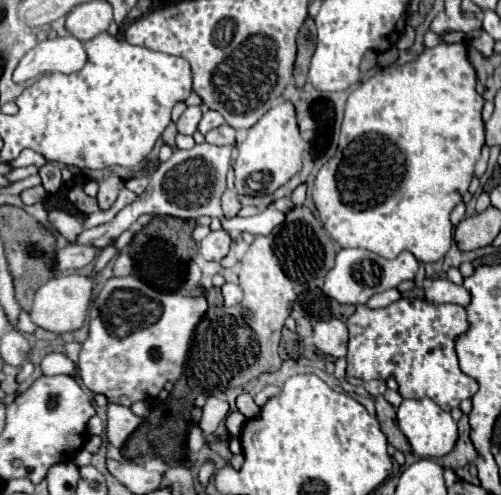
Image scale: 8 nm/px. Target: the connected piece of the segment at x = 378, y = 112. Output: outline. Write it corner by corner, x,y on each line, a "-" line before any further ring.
463,40
457,44
439,42
435,48
423,50
415,60
411,60
407,64
383,68
349,94
347,106
345,106
345,118
341,124
339,148
337,148
335,156
319,170
315,184
313,184
313,202
319,212
319,218
325,226
325,230
333,236
333,240
341,248
365,248
365,250
375,252
385,258
397,258
403,250
407,250
415,258
419,258
419,262
425,262
425,264
437,262
439,258
445,256
445,252
451,248
451,242
453,242
453,226
449,222
449,214
461,202
463,194
467,192
469,182
473,178
473,166
481,156
481,148
485,146
485,126
481,120
483,98
481,98
481,94
477,94
475,84
477,84
477,74
467,56
467,42

